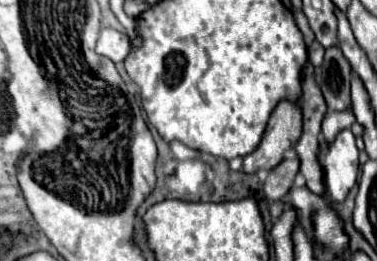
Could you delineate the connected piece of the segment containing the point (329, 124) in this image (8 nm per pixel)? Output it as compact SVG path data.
M347 108L345 112L331 112L325 120L323 120L323 138L327 144L331 144L335 140L335 136L345 130L351 128L351 124L355 122L353 110Z

